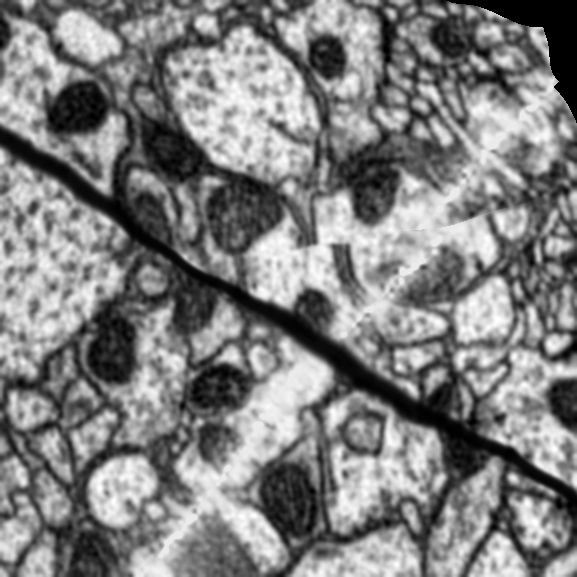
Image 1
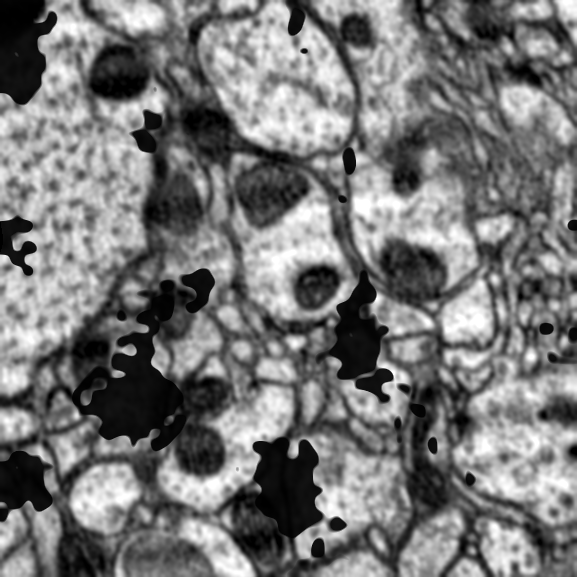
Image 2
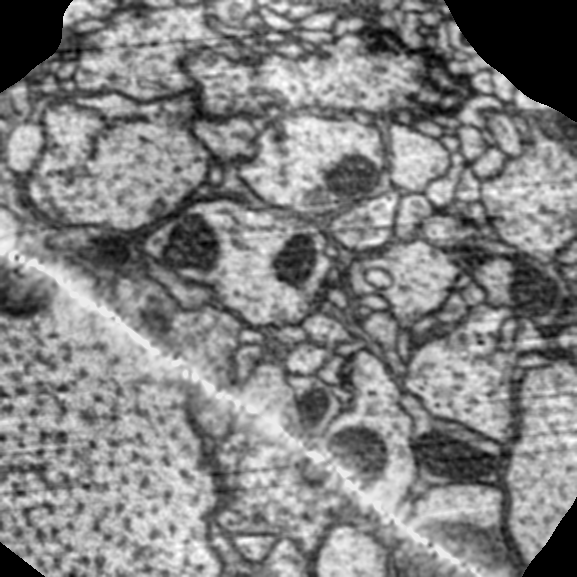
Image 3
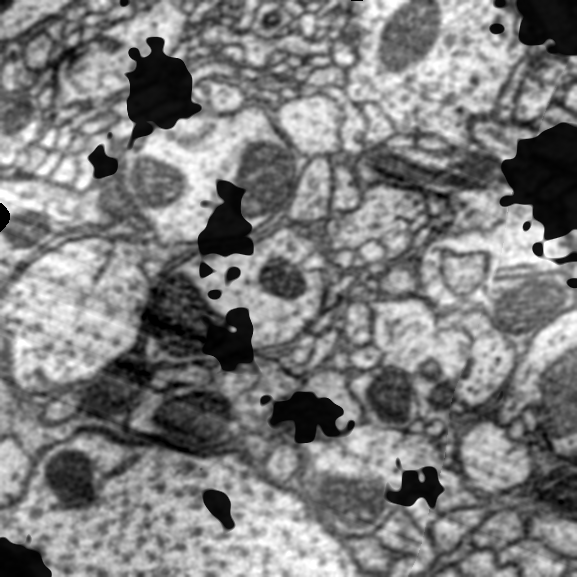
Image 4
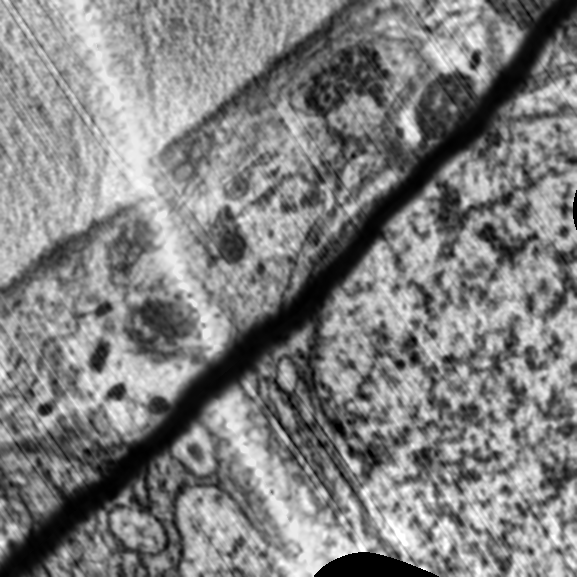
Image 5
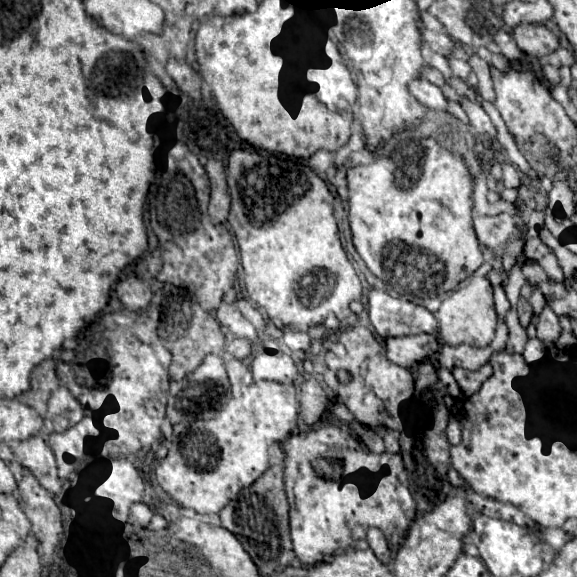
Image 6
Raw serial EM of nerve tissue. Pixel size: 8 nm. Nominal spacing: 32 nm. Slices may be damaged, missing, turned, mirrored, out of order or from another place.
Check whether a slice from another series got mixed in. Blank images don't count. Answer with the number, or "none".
5

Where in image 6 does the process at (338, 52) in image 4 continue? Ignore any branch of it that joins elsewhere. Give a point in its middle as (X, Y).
(536, 351)

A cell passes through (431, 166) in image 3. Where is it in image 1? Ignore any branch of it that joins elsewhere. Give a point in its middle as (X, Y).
(485, 313)

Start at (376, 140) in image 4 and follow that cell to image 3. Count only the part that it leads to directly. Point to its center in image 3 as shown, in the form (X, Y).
(469, 189)

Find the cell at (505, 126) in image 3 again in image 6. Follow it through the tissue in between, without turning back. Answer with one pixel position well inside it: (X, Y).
(548, 328)

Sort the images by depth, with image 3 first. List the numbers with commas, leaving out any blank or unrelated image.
3, 2, 6, 1, 4

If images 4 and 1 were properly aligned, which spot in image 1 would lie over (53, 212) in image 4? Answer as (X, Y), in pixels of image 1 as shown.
(345, 82)

